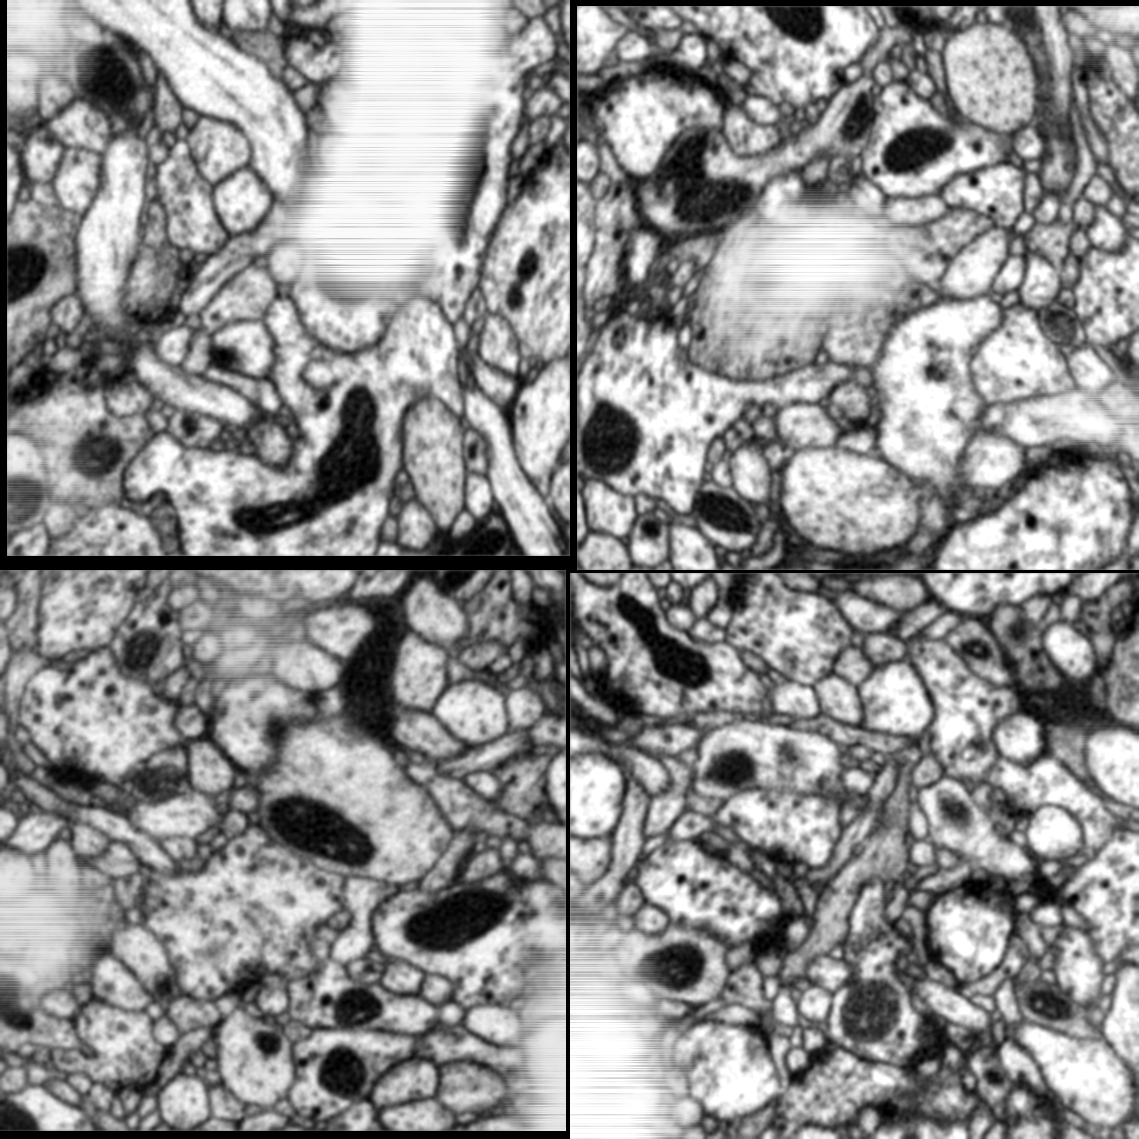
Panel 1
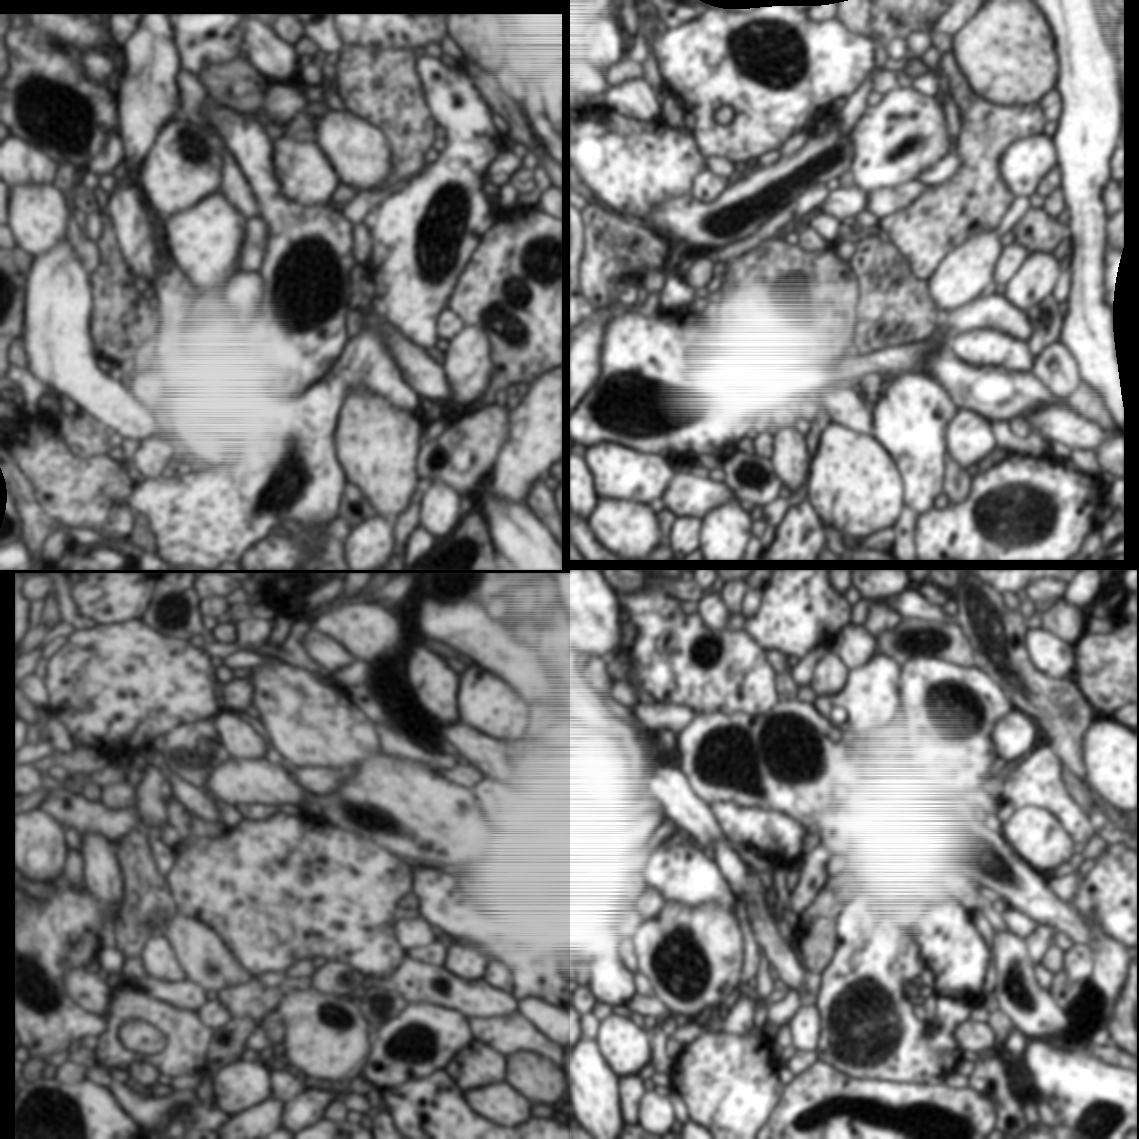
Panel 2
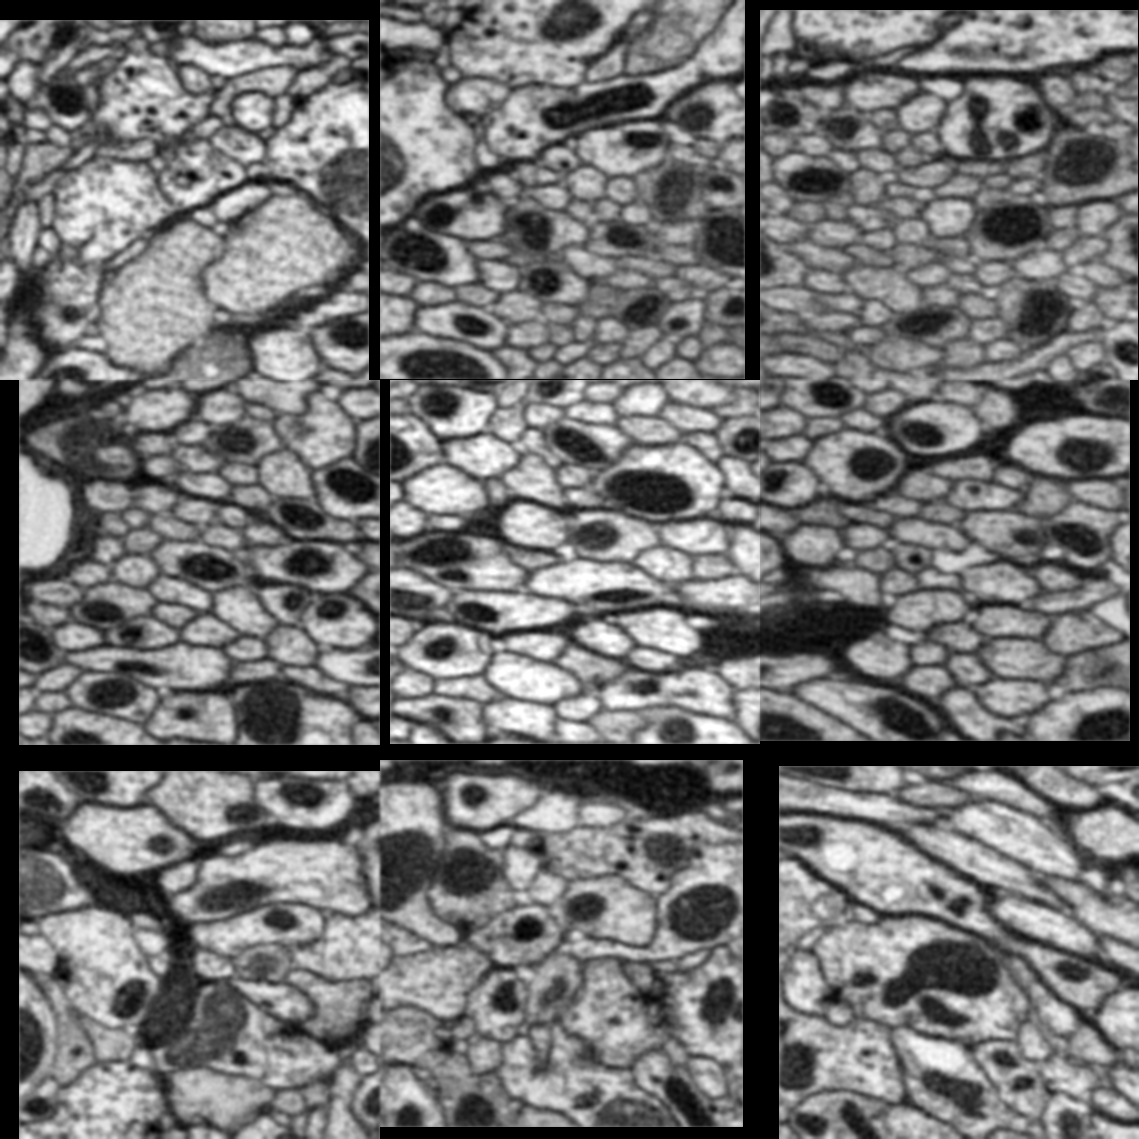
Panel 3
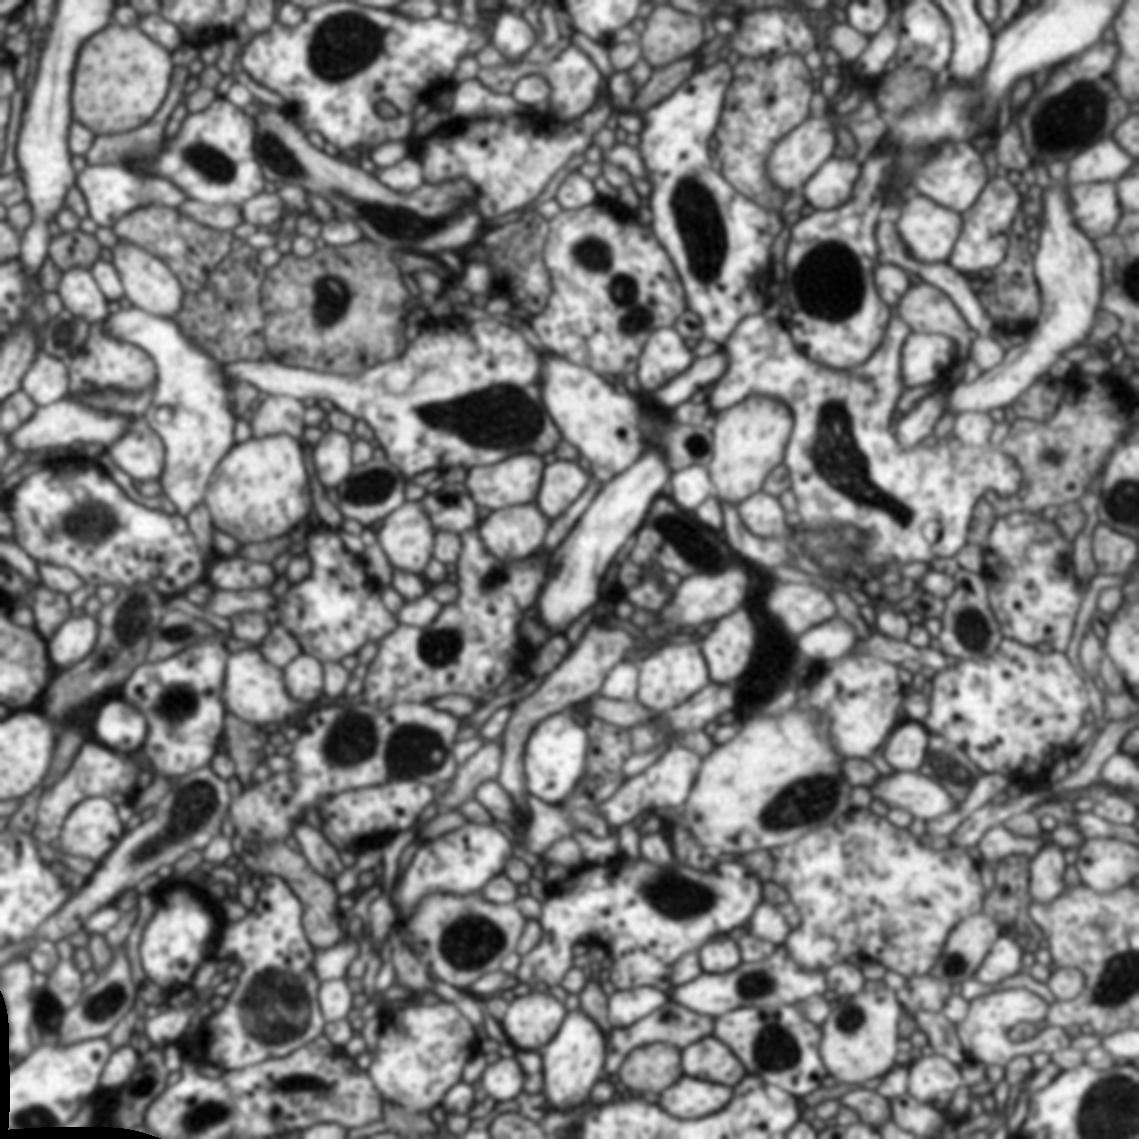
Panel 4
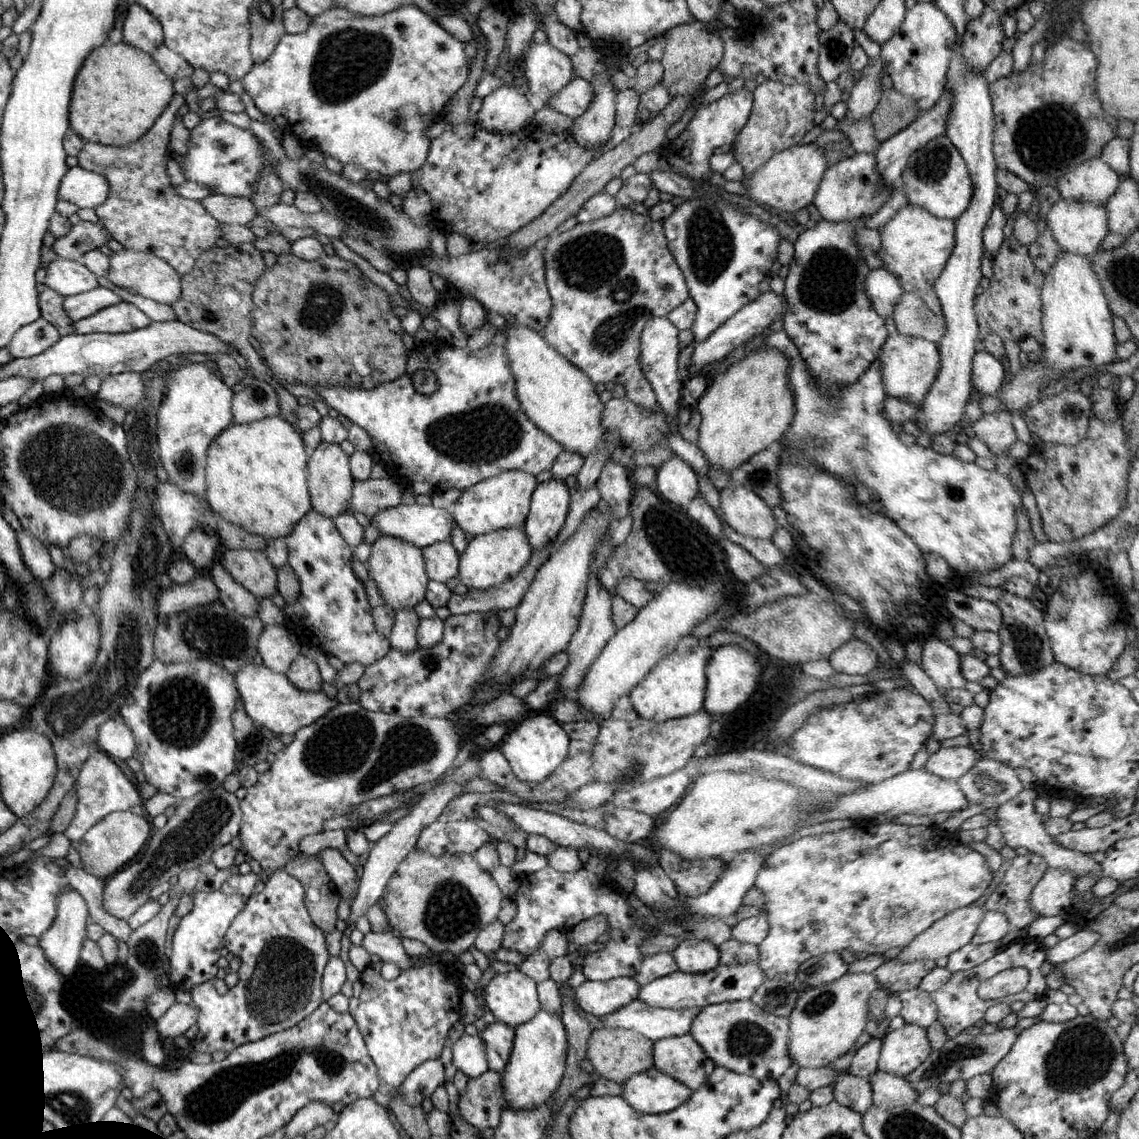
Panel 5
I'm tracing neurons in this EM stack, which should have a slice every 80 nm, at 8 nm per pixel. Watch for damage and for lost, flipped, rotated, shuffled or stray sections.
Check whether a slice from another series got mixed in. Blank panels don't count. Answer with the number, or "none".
3

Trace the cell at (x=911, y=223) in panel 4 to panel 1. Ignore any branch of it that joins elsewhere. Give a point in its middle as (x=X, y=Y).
(x=243, y=201)

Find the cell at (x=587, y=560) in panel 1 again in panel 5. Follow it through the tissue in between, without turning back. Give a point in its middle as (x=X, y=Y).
(x=495, y=556)

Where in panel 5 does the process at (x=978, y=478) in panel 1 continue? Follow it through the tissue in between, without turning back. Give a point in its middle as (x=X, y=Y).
(x=125, y=390)

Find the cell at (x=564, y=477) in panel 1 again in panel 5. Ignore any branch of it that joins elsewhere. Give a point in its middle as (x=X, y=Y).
(x=549, y=503)

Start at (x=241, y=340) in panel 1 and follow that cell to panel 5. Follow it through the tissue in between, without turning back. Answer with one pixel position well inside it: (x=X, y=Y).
(x=908, y=361)

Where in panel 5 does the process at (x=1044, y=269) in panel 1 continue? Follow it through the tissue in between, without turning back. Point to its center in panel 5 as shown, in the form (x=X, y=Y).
(x=66, y=277)

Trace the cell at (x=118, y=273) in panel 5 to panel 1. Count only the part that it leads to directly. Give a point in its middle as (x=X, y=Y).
(x=975, y=266)

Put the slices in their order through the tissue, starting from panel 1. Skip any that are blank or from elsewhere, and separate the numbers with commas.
1, 4, 2, 5

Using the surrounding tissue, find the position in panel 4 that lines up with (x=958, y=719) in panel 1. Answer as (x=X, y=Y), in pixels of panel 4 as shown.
(x=189, y=702)

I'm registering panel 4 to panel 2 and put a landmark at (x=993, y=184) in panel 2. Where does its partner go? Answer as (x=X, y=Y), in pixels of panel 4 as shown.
(x=131, y=210)

